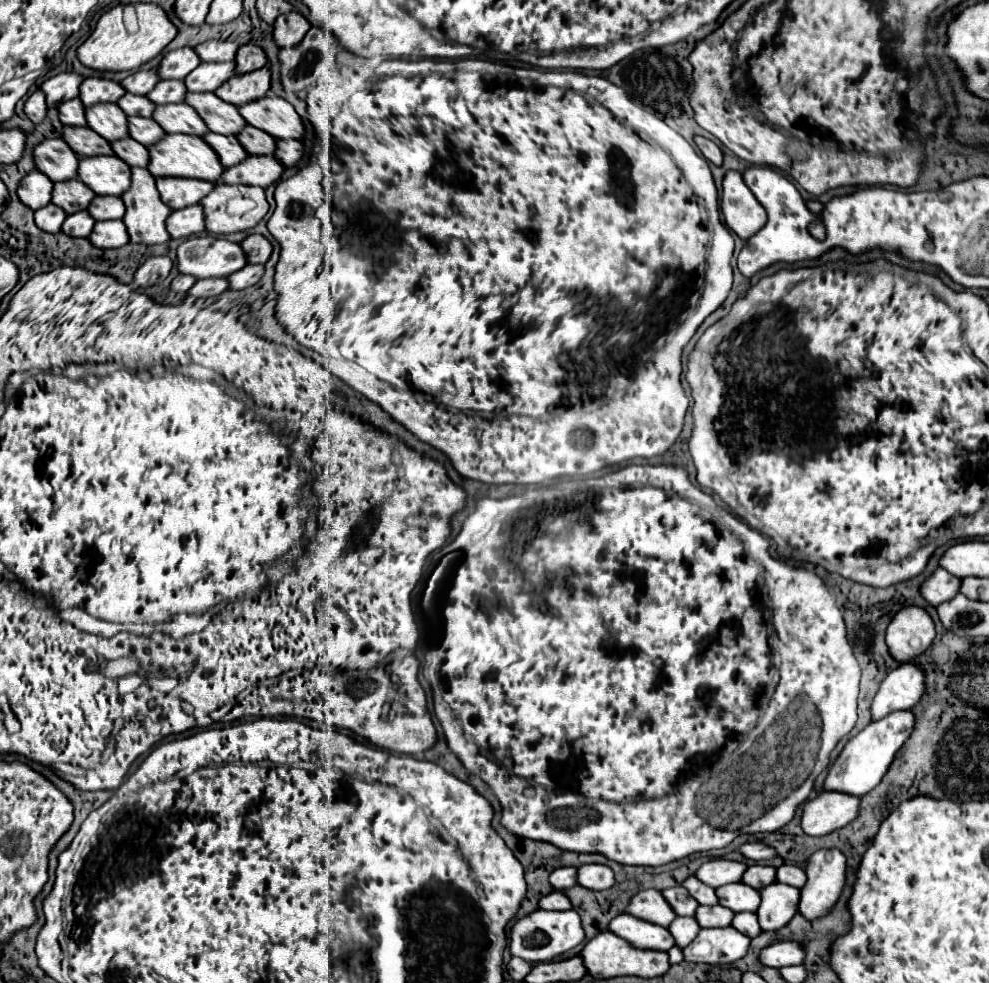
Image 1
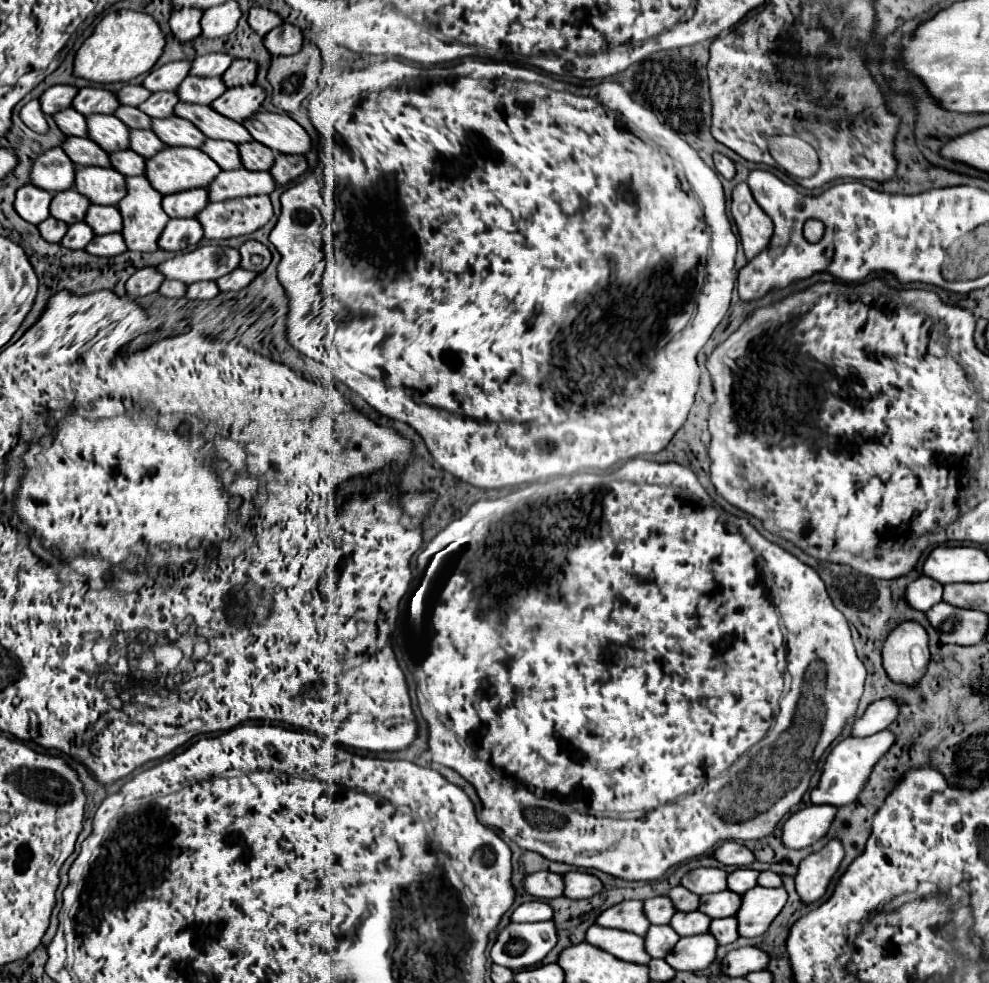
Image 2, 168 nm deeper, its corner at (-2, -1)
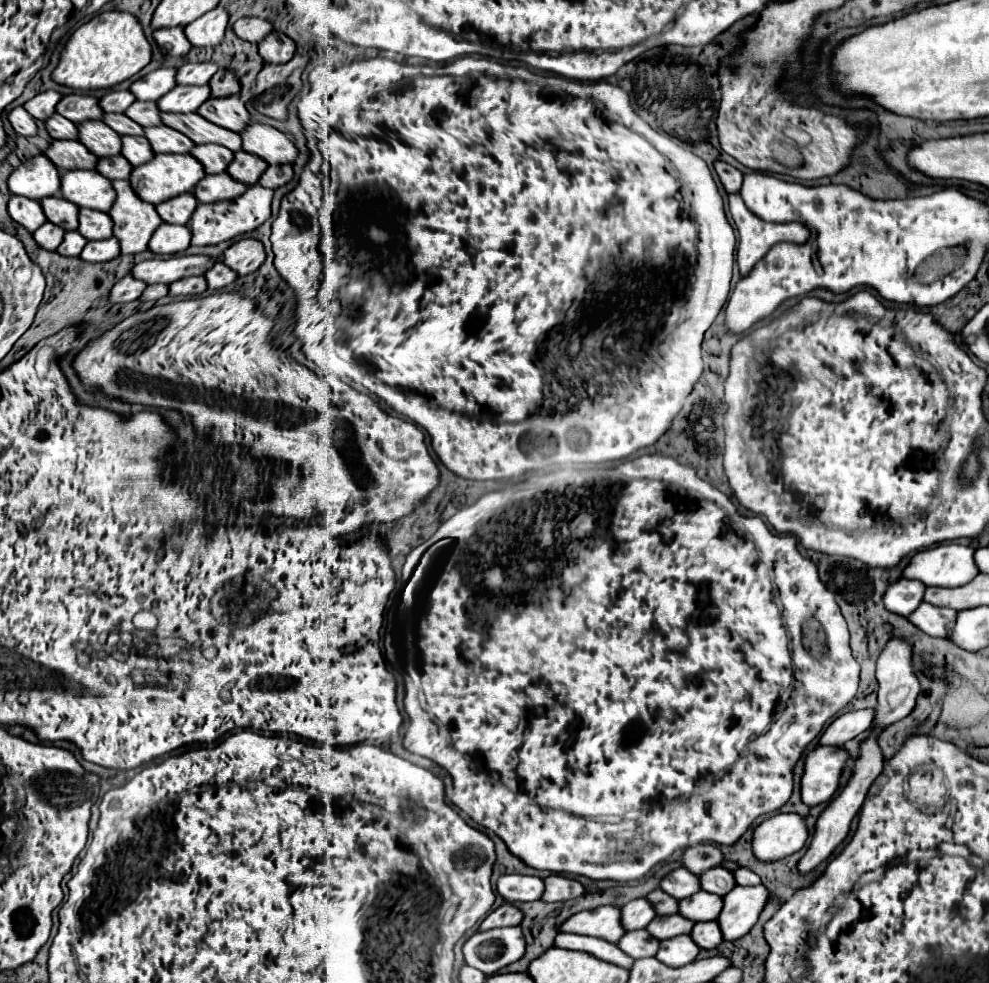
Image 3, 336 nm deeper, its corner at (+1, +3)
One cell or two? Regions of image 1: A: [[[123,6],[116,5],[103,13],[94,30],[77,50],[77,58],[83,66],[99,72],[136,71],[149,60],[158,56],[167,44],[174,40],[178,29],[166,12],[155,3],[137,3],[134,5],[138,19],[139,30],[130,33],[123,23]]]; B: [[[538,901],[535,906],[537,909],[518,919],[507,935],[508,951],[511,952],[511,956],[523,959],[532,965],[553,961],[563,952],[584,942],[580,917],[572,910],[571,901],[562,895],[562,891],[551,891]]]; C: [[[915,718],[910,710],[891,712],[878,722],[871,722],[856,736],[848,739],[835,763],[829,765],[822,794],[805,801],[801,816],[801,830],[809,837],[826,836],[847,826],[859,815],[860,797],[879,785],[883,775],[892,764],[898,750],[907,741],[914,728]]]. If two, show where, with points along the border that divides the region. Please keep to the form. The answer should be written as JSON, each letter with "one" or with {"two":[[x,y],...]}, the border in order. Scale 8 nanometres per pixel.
{"A":"one","B":{"two":[[537,909],[554,910],[571,910]]},"C":{"two":[[824,792],[836,791],[859,797]]}}

